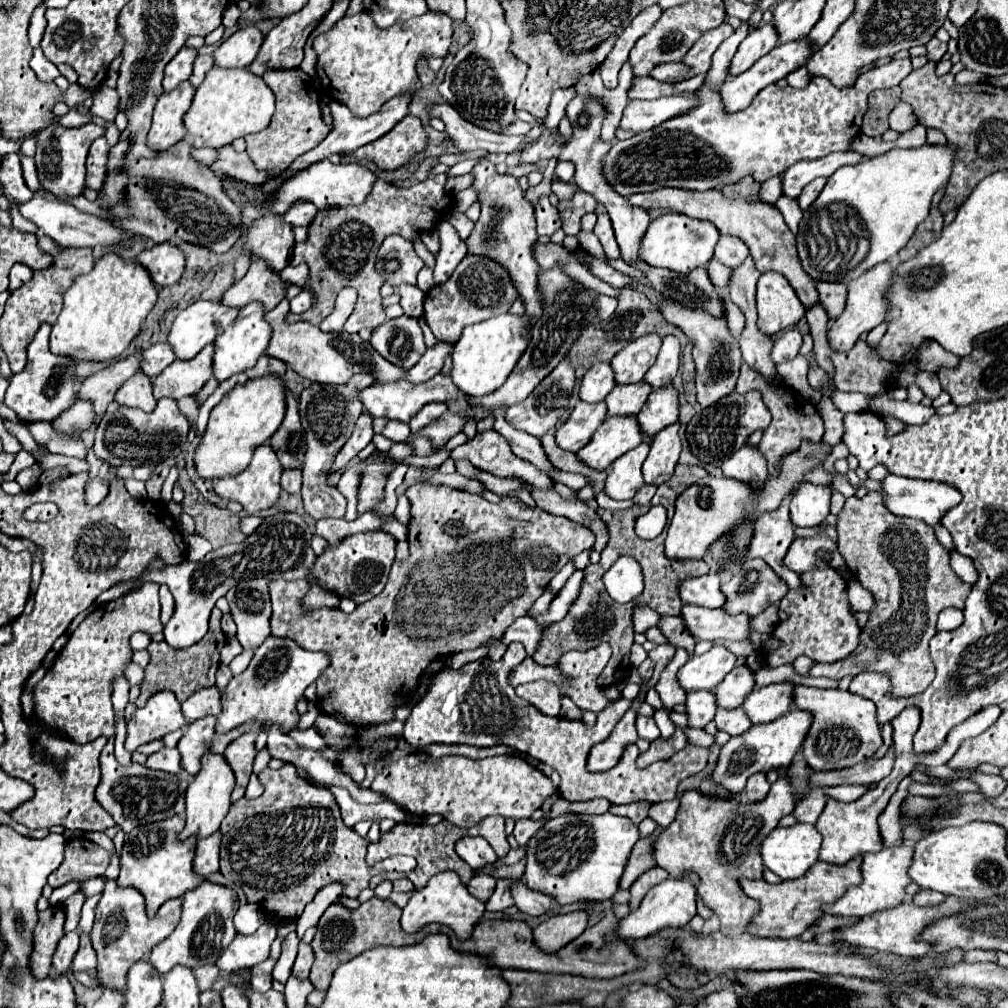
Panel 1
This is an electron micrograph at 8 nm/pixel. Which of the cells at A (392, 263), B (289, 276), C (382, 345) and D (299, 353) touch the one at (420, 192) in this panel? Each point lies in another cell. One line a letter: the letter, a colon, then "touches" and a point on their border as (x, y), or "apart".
A: touches (379, 249)
B: touches (308, 267)
C: touches (379, 324)
D: touches (299, 320)

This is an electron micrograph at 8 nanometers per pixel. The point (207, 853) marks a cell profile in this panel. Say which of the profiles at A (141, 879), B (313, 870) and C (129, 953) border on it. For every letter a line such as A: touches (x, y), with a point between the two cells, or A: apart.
A: touches (192, 862)
B: touches (219, 848)
C: apart

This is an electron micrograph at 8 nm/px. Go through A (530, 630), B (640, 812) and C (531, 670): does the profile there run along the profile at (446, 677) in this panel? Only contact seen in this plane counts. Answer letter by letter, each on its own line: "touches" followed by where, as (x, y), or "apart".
A: touches (519, 642)
B: touches (632, 802)
C: touches (515, 668)

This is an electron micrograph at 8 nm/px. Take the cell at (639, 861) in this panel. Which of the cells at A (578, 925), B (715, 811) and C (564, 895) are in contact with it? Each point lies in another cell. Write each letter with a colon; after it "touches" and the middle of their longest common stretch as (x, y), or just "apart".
A: apart
B: touches (654, 847)
C: touches (626, 864)

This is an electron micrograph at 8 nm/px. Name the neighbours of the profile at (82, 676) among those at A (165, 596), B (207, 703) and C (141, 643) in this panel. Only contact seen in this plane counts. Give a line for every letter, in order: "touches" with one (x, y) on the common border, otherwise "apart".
A: touches (160, 606)
B: apart
C: touches (134, 633)

